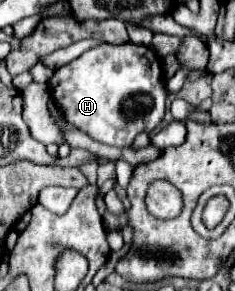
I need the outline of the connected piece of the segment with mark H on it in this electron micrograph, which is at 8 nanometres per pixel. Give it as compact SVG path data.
M98 44L90 50L86 50L82 56L72 60L70 64L58 68L48 80L50 96L62 110L66 110L66 120L92 136L98 142L116 146L116 148L126 148L132 144L132 140L146 132L154 132L154 128L160 124L164 110L166 110L166 84L162 82L162 64L158 54L142 44L120 44L120 46L110 46L110 44Z

